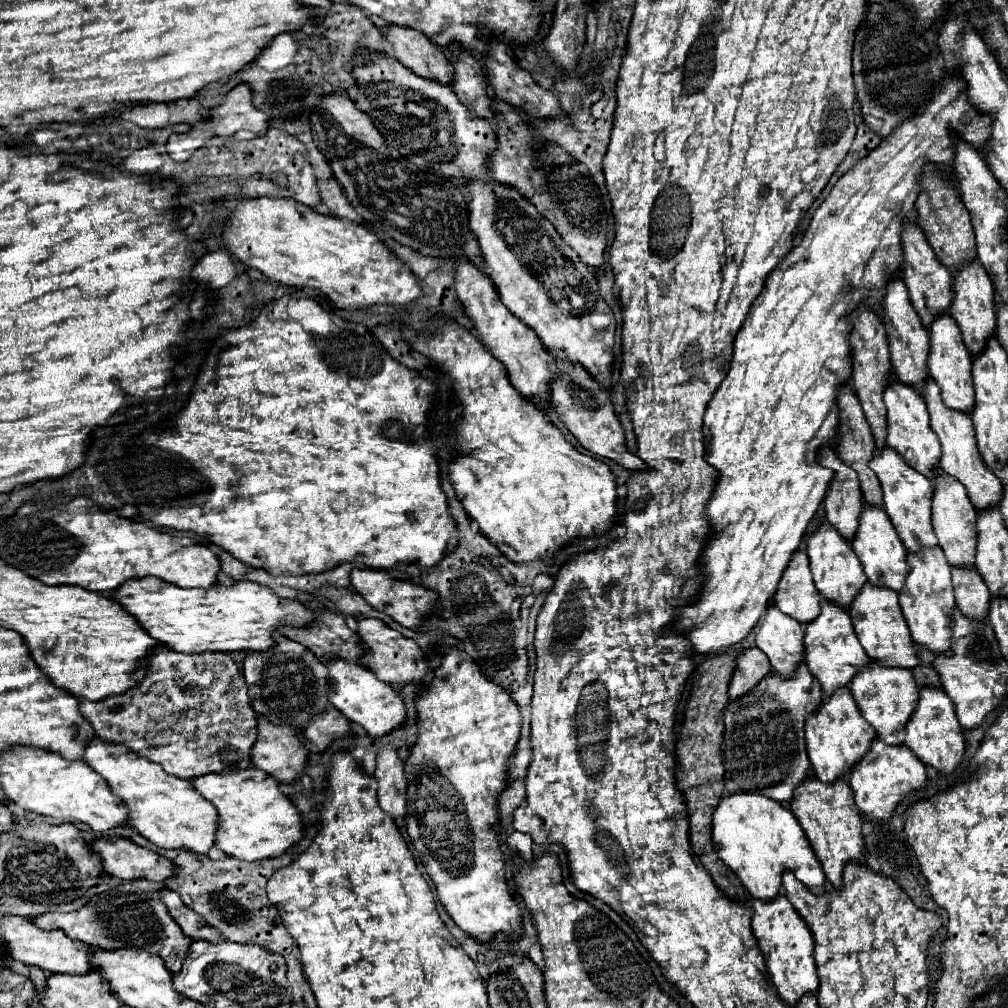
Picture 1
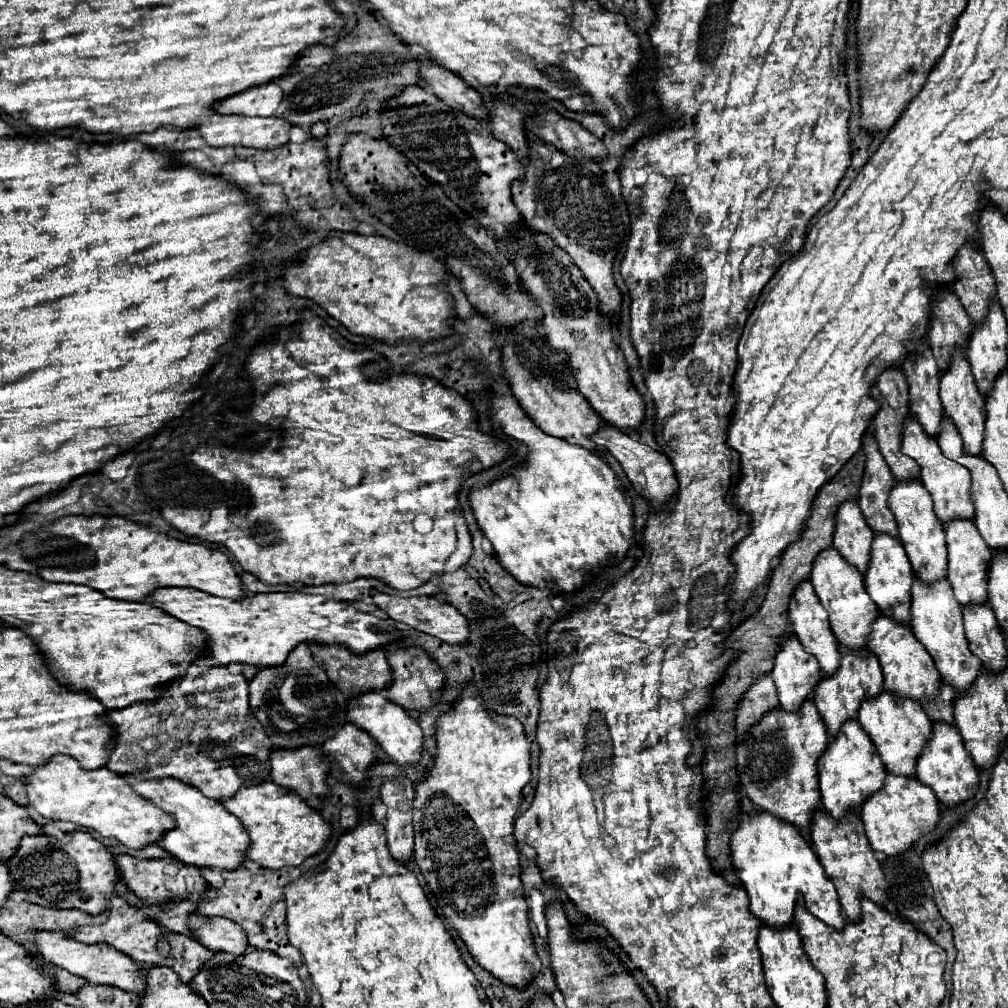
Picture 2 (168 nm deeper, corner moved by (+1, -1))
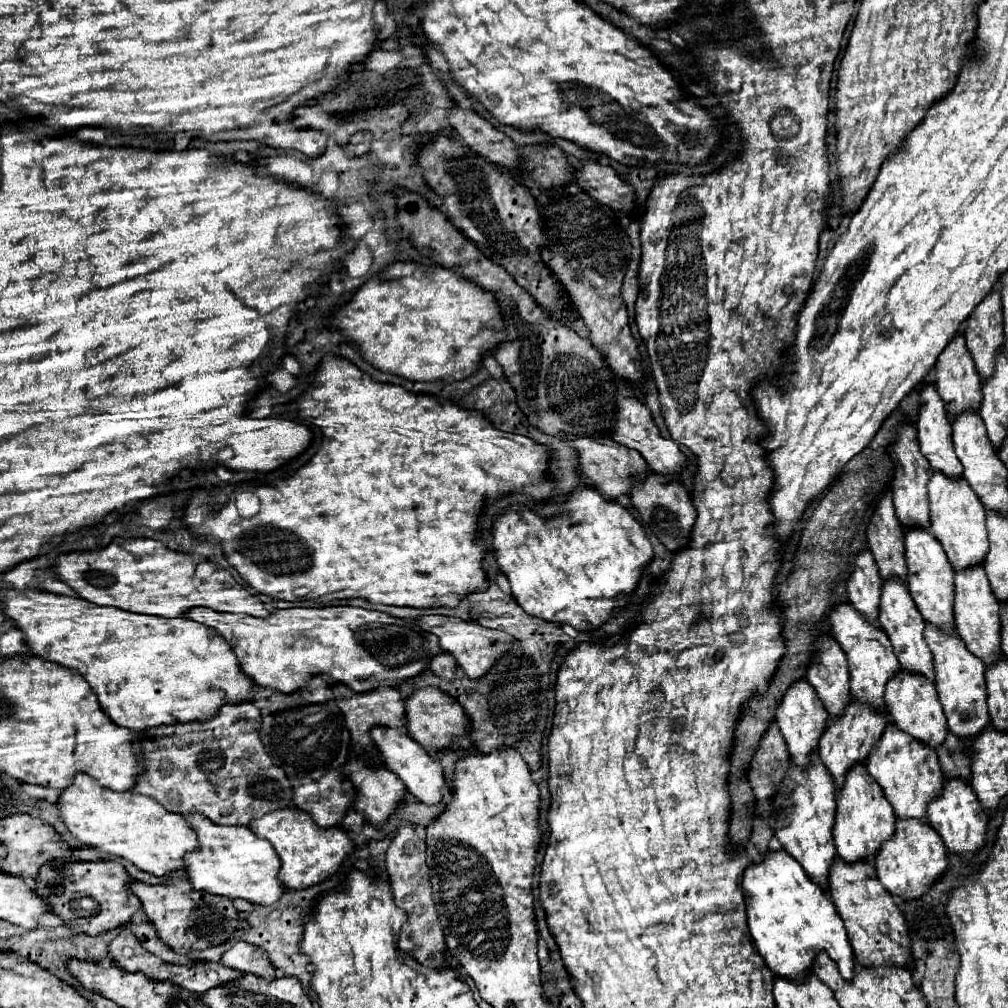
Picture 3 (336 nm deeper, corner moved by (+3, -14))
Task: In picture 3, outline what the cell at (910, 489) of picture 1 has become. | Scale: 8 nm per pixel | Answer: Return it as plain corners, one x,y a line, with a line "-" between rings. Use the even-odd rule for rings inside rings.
908,526
904,528
904,546
906,546
906,566
908,566
908,590
924,616
924,620
938,626
952,626
952,600
954,600
954,568
948,562
944,548
926,528

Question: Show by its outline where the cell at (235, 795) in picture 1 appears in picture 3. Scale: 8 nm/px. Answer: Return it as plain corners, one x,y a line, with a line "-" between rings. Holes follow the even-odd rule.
282,808
282,810
268,812
262,818
254,818
254,822
248,824
248,828
258,838
266,838
274,846
282,862
278,880
292,890
308,888
332,876
342,864
342,860
346,858
346,854
352,852
354,846
352,840
346,836
346,832
342,832
340,828
320,828
306,812
296,808

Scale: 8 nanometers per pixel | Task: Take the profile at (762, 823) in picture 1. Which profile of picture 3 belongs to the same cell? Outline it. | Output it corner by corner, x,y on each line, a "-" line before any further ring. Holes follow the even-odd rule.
768,850
760,862
744,870
742,892
748,910
748,928
758,952
770,970
784,978
804,978
818,950
826,950
836,960
842,978
852,978
854,954
842,918
830,896
808,878
804,868
784,850

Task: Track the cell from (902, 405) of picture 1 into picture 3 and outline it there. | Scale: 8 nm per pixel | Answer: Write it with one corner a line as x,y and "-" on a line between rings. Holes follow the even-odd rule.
934,470
928,480
928,500
930,500
930,532
942,544
954,570
982,564
988,552
986,516
984,516
982,502
968,486
968,482
962,476
950,478
940,470

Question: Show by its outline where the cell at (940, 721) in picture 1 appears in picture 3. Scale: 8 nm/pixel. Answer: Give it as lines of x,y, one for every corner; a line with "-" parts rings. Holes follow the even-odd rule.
946,778
942,792
928,804
928,822
940,834
950,852
972,856
984,844
988,814
978,804
978,798
968,782
960,778

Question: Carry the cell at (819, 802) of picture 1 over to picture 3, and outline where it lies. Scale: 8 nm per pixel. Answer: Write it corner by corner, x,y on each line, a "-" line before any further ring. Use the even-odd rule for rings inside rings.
834,858
830,874
828,874
828,890
830,898
844,920
850,944
860,964
864,966
910,966
910,938
906,930
906,922
894,904
894,898
884,890
880,880
876,878
876,868
872,860
844,862
842,858

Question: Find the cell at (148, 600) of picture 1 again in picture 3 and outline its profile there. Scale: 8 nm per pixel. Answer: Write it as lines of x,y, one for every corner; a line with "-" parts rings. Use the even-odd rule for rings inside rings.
326,606
276,610
266,618
220,614
216,610
190,610
184,618
220,632
238,656
240,670
258,686
290,694
306,686
314,674
330,674
354,692
374,690
380,682
400,682
428,668
428,660
440,654
438,638
422,632
412,620
398,620
384,612

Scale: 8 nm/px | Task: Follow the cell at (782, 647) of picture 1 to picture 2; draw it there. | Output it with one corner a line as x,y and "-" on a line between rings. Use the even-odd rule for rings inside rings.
792,635
776,655
772,679
778,689
780,707
788,713
798,713
800,705
806,699
812,699
812,691
818,685
818,679
822,679
822,671
818,661
814,661

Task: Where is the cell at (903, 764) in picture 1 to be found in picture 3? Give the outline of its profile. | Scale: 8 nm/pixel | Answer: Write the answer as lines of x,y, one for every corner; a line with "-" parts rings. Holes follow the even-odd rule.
896,818
894,836
882,842
874,856
874,864
878,880
890,894
898,894
904,900
912,900
928,892
928,886
946,870
946,846
928,822
918,818

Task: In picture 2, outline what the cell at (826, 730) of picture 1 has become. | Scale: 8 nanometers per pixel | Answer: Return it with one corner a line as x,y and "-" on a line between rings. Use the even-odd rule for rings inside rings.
848,721
846,725
842,725
838,737
834,737
834,741
820,757
818,771
820,771
820,793
824,811
830,813
830,817
834,819
842,819
846,817
846,813
862,807
862,803
870,795
882,789
886,777
886,767
882,765
882,759
878,757
874,743
866,735
866,731
860,729
856,721

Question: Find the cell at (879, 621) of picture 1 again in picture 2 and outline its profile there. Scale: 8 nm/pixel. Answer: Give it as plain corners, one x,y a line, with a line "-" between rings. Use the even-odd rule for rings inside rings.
880,615
870,633
870,651
876,653
882,673
884,673
884,691
896,693
896,697
902,699
934,699
940,693
940,673
930,657
930,653
920,645
920,641
914,637
914,633
894,623
890,617

